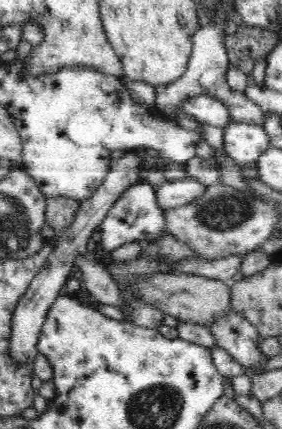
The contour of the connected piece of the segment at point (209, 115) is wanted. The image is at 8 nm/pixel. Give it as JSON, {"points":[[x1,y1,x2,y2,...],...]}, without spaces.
{"points":[[200,94,197,98,190,98,190,102,182,105,182,110,194,119,210,126,224,127,231,122,229,109,224,102,213,96]]}

